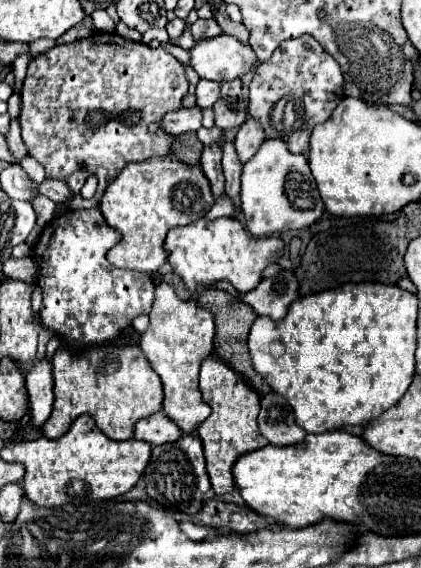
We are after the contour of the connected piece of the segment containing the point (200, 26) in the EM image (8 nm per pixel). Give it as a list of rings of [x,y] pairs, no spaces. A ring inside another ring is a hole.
[[[198,19],[194,25],[192,25],[192,35],[196,41],[200,39],[210,39],[210,37],[216,37],[220,35],[222,29],[216,25],[214,19]]]

